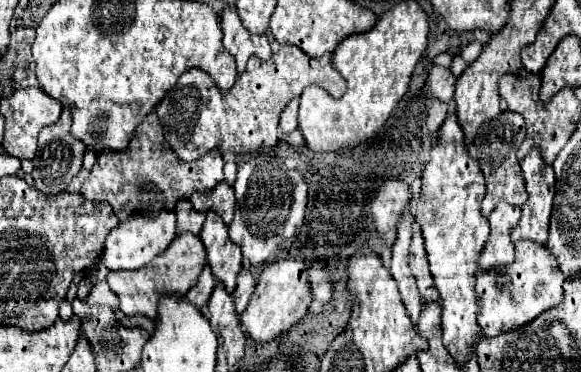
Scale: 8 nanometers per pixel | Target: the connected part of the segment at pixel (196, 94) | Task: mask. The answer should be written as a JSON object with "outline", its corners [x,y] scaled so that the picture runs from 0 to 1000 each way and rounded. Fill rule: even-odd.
{"outline":[[[485,121],[478,142],[468,142],[465,164],[444,164],[444,153],[430,153],[423,191],[410,207],[410,218],[399,228],[399,239],[375,239],[375,228],[361,212],[358,196],[348,196],[348,185],[324,185],[313,196],[306,223],[286,250],[286,261],[269,282],[272,320],[279,325],[279,341],[286,341],[286,379],[289,390],[303,406],[303,417],[317,433],[334,433],[355,406],[375,395],[382,411],[386,406],[448,406],[448,401],[465,401],[478,379],[478,320],[492,277],[506,261],[516,261],[520,239],[527,228],[551,228],[561,239],[571,261],[589,261],[596,245],[596,218],[592,207],[575,185],[571,153],[527,153],[520,132],[509,121]]]}

